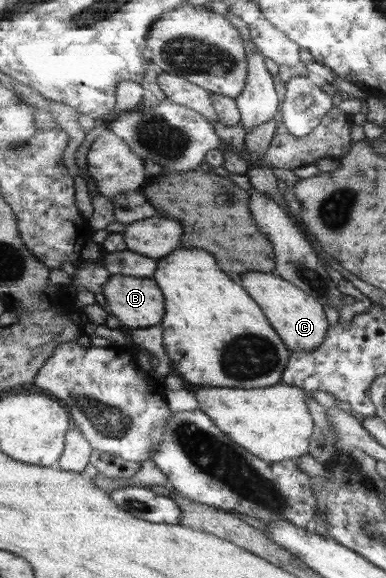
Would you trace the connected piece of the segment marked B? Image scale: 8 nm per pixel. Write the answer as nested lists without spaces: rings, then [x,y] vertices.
[[[113,274],[103,287],[102,294],[106,298],[111,314],[132,330],[162,325],[167,315],[165,296],[153,278]]]

